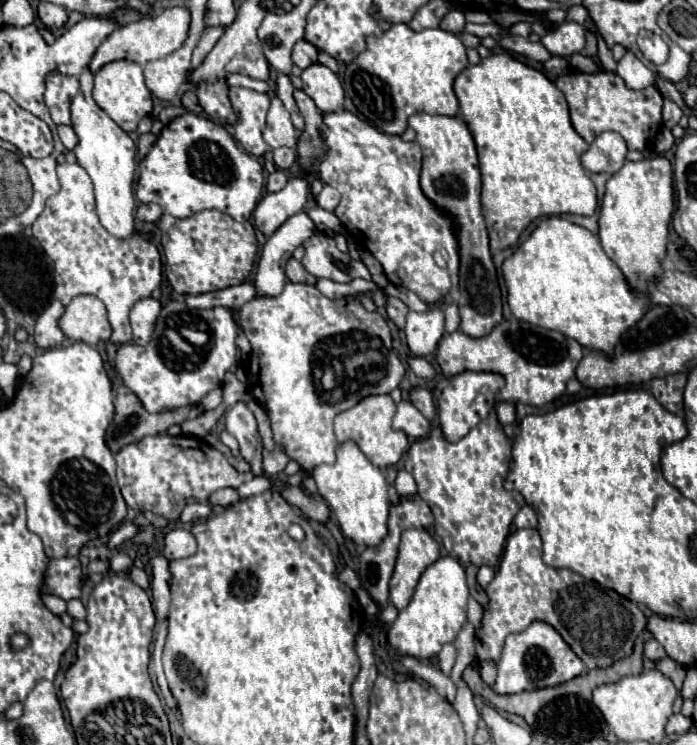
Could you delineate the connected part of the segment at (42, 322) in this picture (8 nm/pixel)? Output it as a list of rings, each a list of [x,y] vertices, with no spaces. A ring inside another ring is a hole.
[[[52,301],[48,309],[38,317],[36,329],[34,329],[34,339],[38,347],[50,349],[64,341],[64,333],[58,327],[58,319],[62,313],[64,313],[64,305],[60,301]]]

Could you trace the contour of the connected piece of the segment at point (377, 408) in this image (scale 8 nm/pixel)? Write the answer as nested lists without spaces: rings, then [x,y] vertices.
[[[368,395],[354,407],[342,411],[334,419],[334,433],[338,443],[342,441],[356,441],[362,453],[376,465],[376,467],[388,467],[396,465],[404,451],[408,449],[408,435],[404,431],[394,431],[392,429],[392,417],[396,413],[396,403],[392,401],[390,395]]]

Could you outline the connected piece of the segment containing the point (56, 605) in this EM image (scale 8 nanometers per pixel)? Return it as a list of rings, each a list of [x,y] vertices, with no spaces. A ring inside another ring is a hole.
[[[44,595],[42,601],[44,601],[44,605],[46,605],[52,613],[56,613],[56,615],[62,615],[62,613],[66,611],[66,601],[60,599],[60,597],[56,597],[56,595]]]

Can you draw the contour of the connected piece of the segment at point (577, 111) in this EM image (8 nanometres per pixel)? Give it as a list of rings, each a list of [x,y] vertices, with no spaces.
[[[574,71],[568,75],[560,75],[556,79],[556,87],[566,95],[572,125],[586,143],[592,143],[596,139],[596,135],[600,135],[604,131],[616,131],[626,139],[630,151],[634,151],[634,149],[644,151],[646,145],[650,145],[650,141],[662,129],[664,97],[654,85],[640,89],[640,91],[632,91],[624,85],[622,77],[616,73]]]

